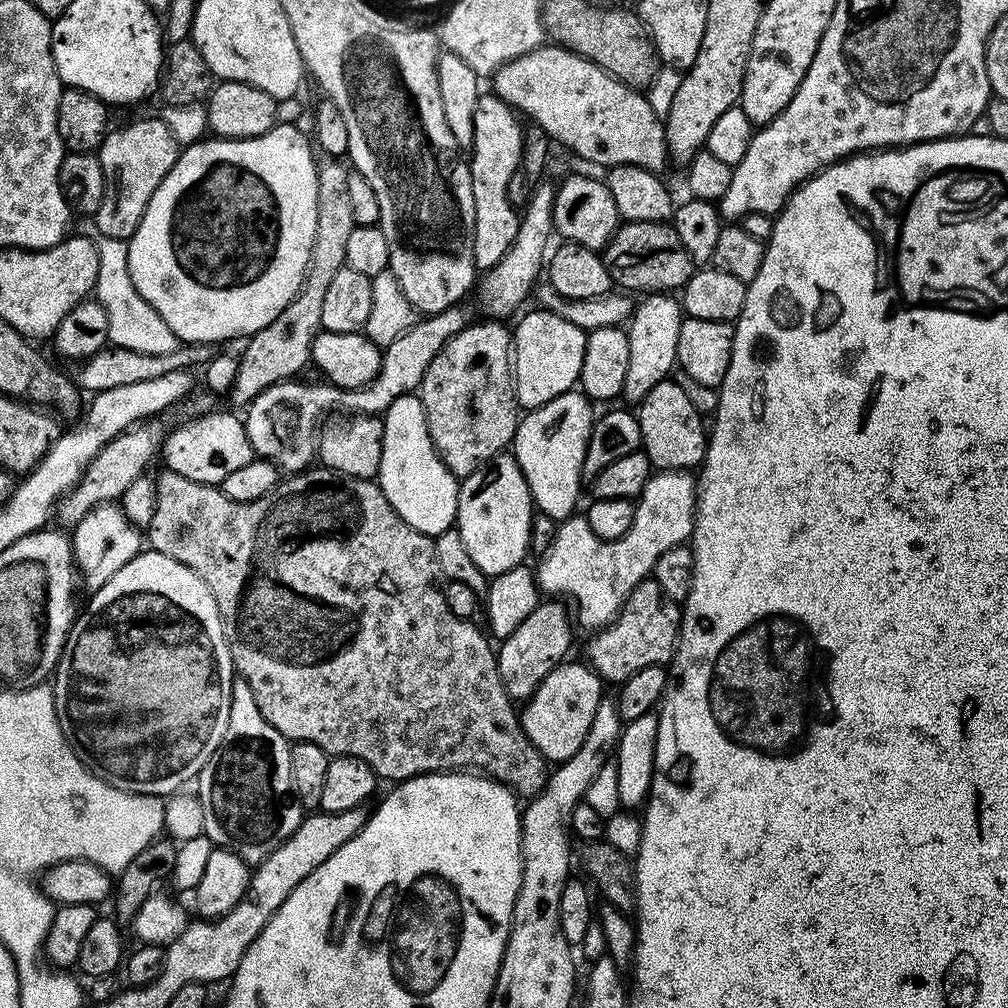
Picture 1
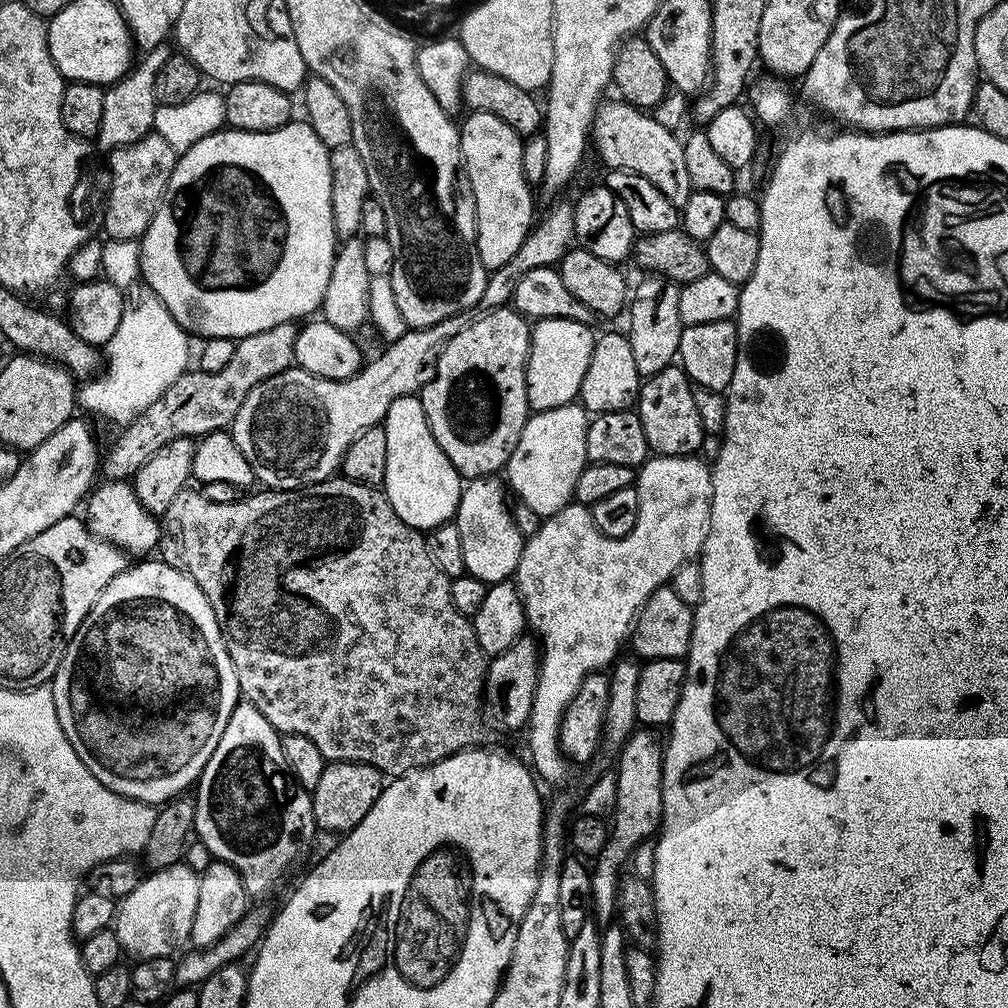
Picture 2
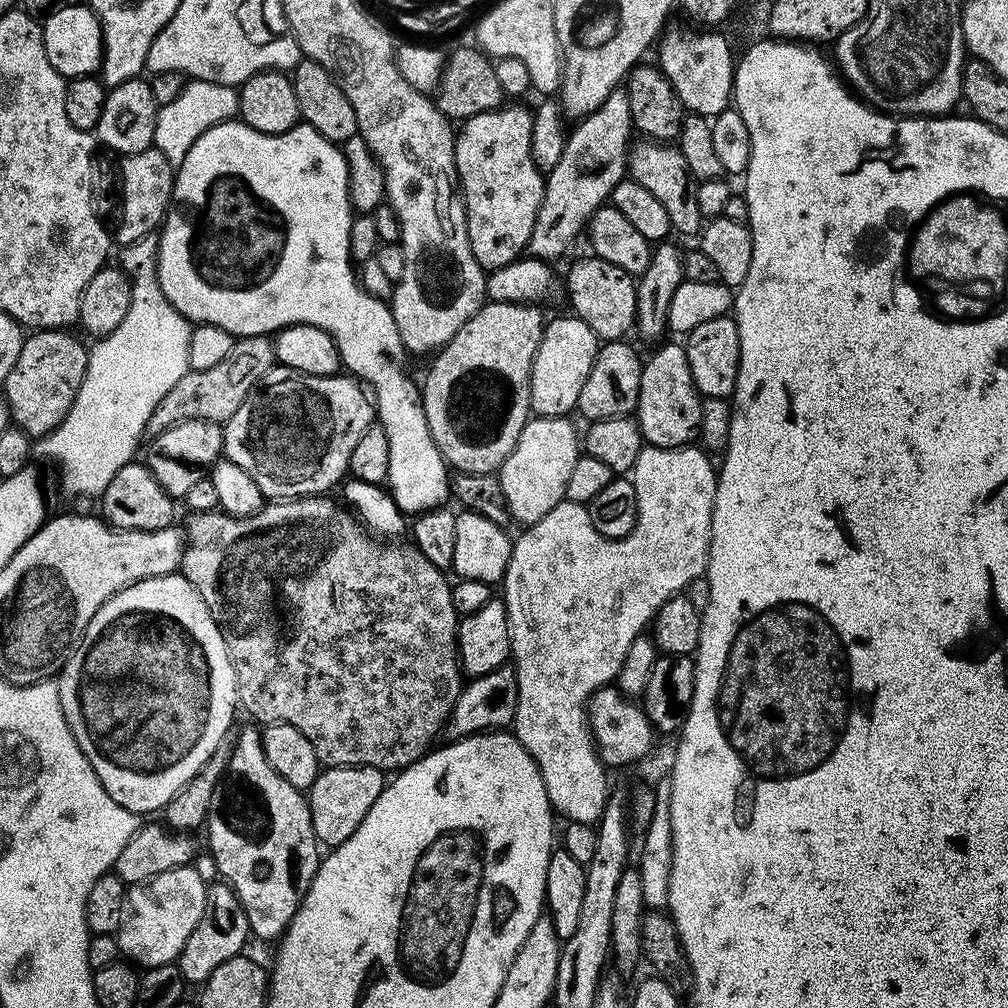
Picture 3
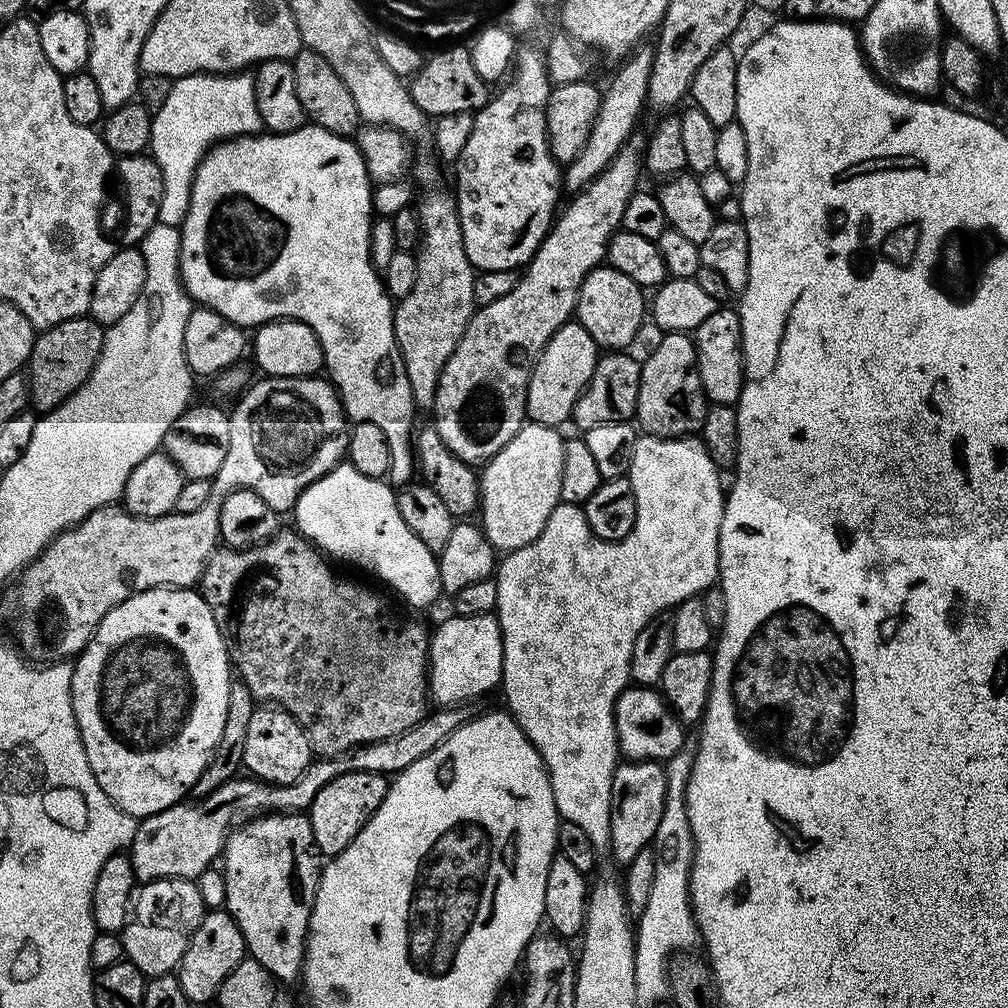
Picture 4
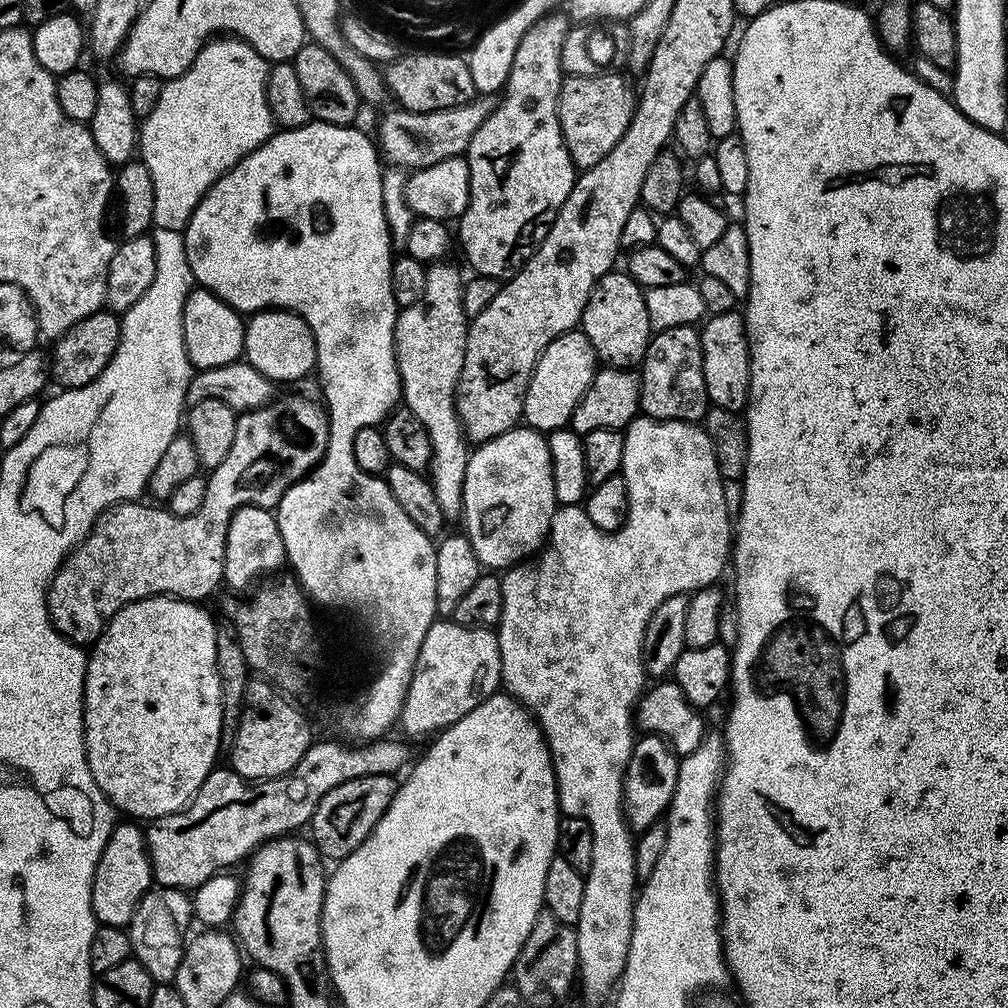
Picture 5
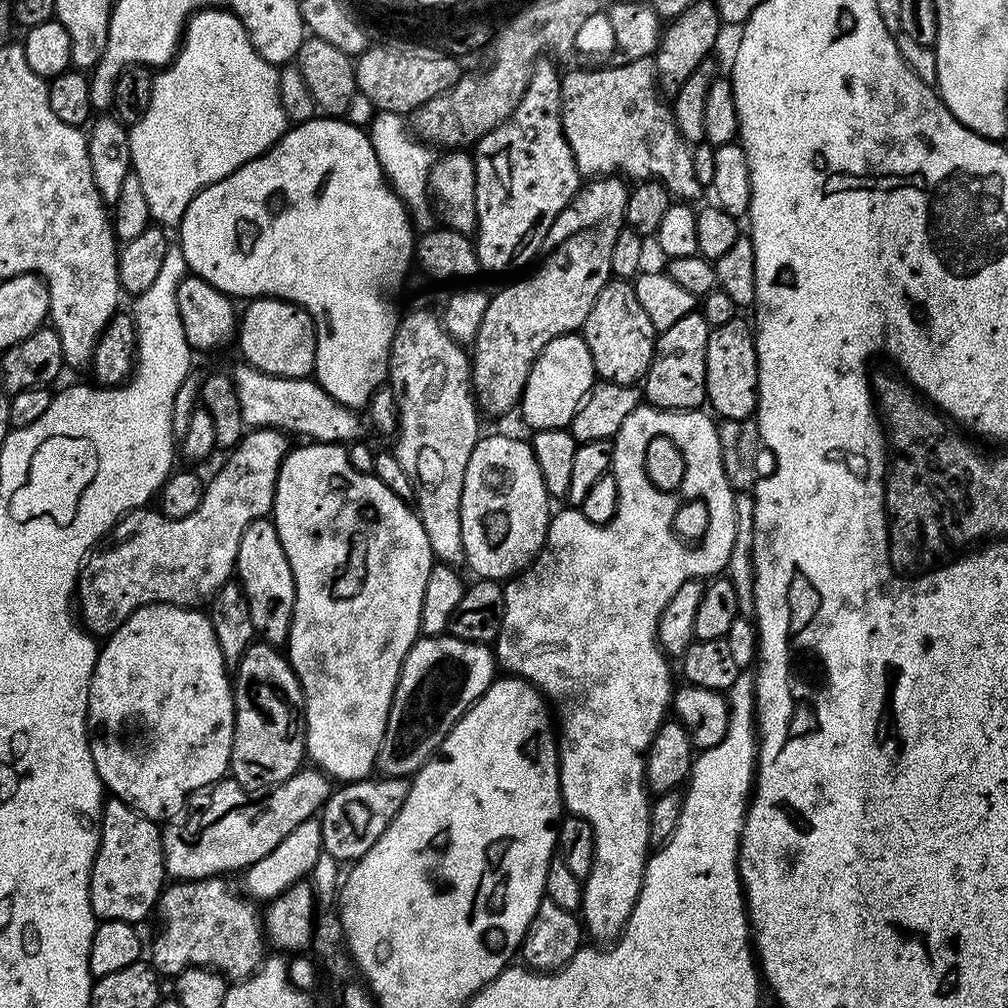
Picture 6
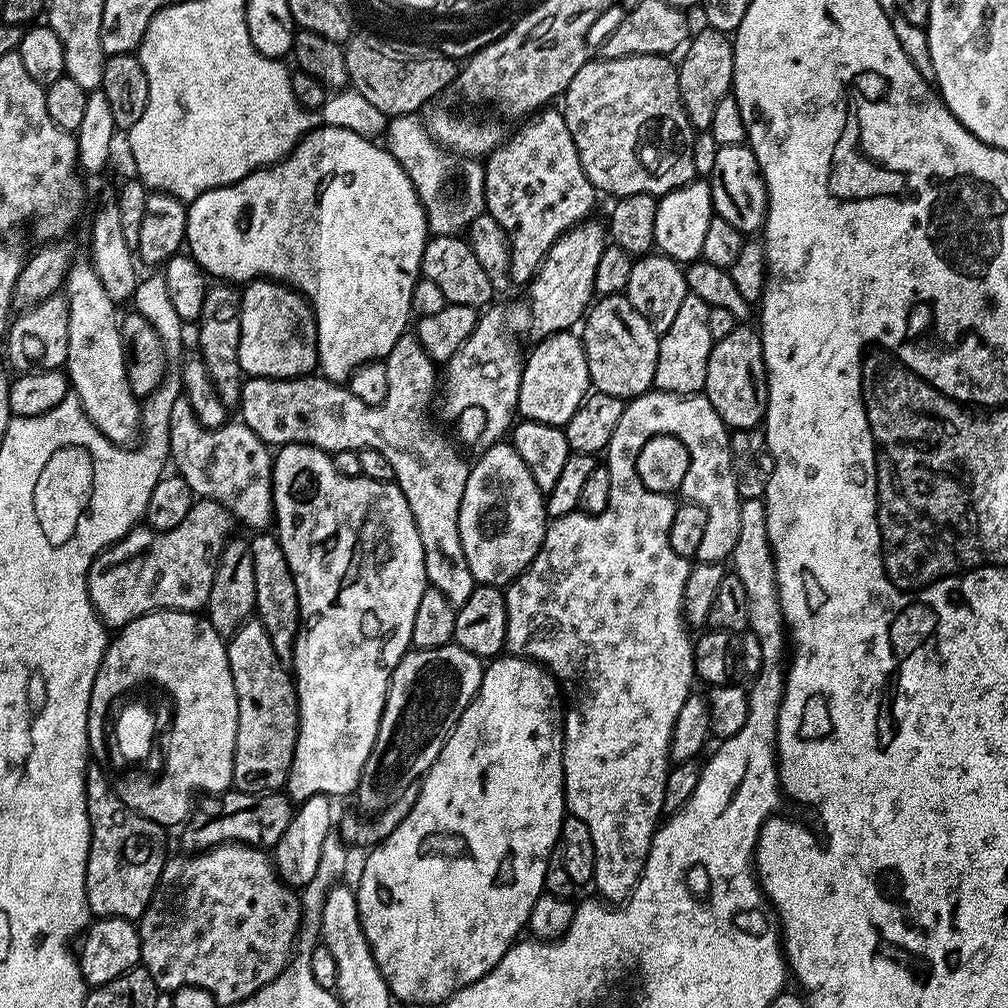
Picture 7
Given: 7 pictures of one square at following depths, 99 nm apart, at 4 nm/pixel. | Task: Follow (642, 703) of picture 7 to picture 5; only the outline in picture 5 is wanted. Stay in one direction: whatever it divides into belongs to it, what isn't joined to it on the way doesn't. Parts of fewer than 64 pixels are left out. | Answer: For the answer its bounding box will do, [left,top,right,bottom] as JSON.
[498,418,734,1004]

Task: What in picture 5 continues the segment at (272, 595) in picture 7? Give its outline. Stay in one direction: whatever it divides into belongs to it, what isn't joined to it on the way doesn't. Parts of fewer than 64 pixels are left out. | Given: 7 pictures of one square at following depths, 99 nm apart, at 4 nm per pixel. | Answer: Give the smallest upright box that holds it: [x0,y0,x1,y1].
[223,504,285,592]

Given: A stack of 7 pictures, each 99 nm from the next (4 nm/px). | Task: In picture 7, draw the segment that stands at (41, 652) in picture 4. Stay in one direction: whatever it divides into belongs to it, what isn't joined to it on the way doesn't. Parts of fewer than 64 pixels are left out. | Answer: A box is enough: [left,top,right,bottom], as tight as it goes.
[88,499,233,630]

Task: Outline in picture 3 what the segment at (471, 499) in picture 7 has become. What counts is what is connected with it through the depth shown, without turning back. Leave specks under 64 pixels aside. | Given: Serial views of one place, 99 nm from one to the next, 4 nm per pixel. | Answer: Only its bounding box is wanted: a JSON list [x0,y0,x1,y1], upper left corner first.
[498,416,582,526]

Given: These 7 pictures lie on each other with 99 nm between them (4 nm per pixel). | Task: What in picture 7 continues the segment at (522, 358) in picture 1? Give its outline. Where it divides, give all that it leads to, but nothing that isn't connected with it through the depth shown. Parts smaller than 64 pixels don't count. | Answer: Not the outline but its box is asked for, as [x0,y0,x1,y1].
[516,330,590,426]

